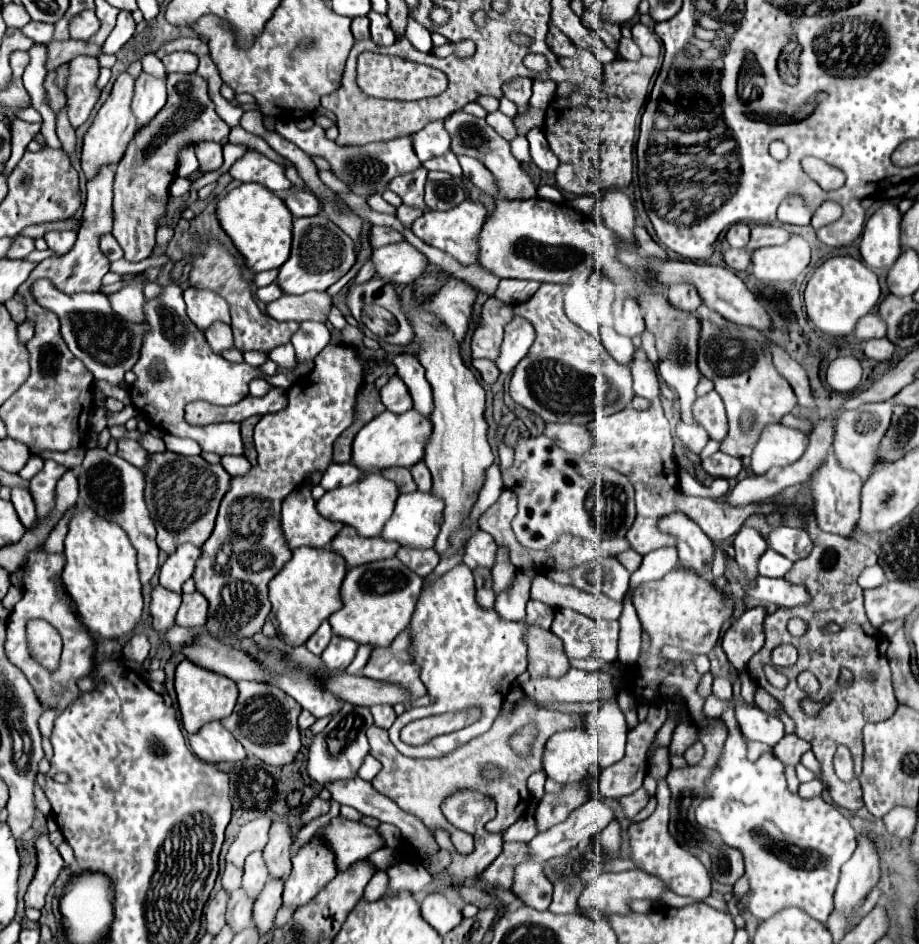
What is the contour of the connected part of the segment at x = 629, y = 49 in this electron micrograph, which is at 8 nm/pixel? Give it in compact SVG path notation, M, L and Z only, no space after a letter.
M622 39L618 51L622 53L624 59L630 59L630 61L638 61L640 59L640 49L636 47L636 43L632 39Z

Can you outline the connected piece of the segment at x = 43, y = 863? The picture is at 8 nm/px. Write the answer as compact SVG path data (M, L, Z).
M40 833L36 837L36 873L32 883L28 885L28 891L24 896L25 906L41 910L44 907L44 897L48 889L54 885L60 869L64 867L64 861L58 853L58 849L50 843L50 837L46 833Z

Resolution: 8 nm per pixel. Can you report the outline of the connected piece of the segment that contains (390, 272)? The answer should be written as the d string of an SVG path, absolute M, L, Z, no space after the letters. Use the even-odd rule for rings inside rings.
M408 241L378 247L372 259L376 265L376 275L396 285L412 283L424 271L424 267L428 267L426 255L422 255Z

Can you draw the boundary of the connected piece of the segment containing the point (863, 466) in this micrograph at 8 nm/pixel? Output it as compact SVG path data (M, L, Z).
M870 403L854 411L842 413L838 419L836 437L834 437L834 453L838 463L844 469L858 473L860 479L866 481L868 475L872 475L872 471L880 465L878 447L880 447L880 439L884 437L884 431L888 431L890 419L892 419L892 403Z

